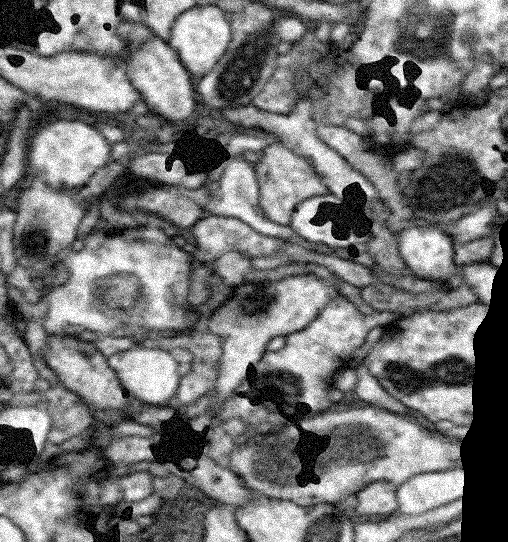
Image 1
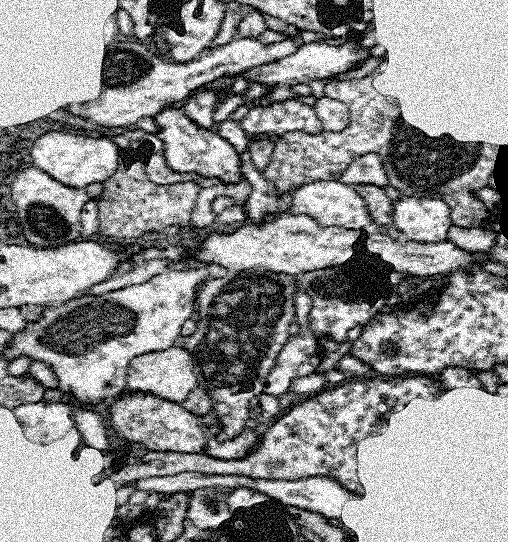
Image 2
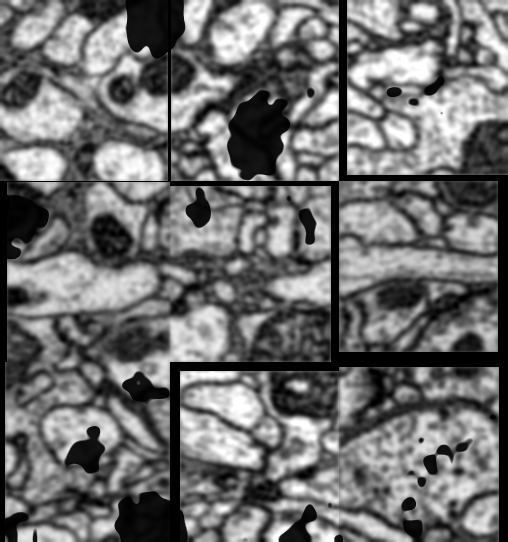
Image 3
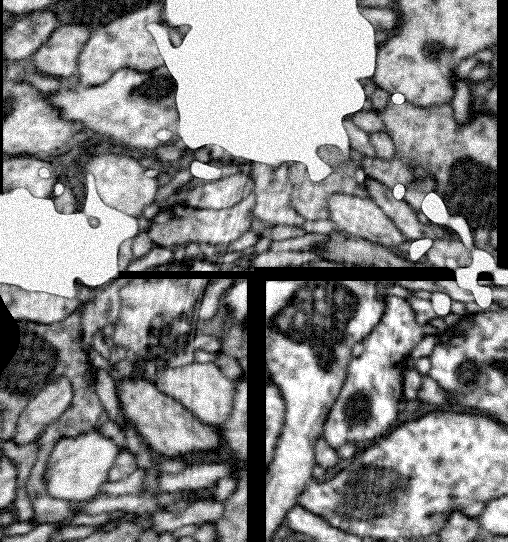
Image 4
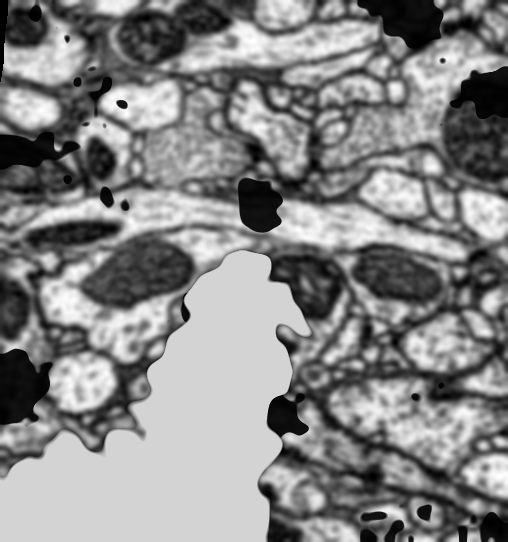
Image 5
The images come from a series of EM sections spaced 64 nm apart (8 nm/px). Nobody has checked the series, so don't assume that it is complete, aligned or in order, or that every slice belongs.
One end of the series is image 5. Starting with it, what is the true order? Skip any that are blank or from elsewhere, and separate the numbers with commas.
5, 2, 3, 4, 1

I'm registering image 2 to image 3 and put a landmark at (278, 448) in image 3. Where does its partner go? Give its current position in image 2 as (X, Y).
(208, 422)

